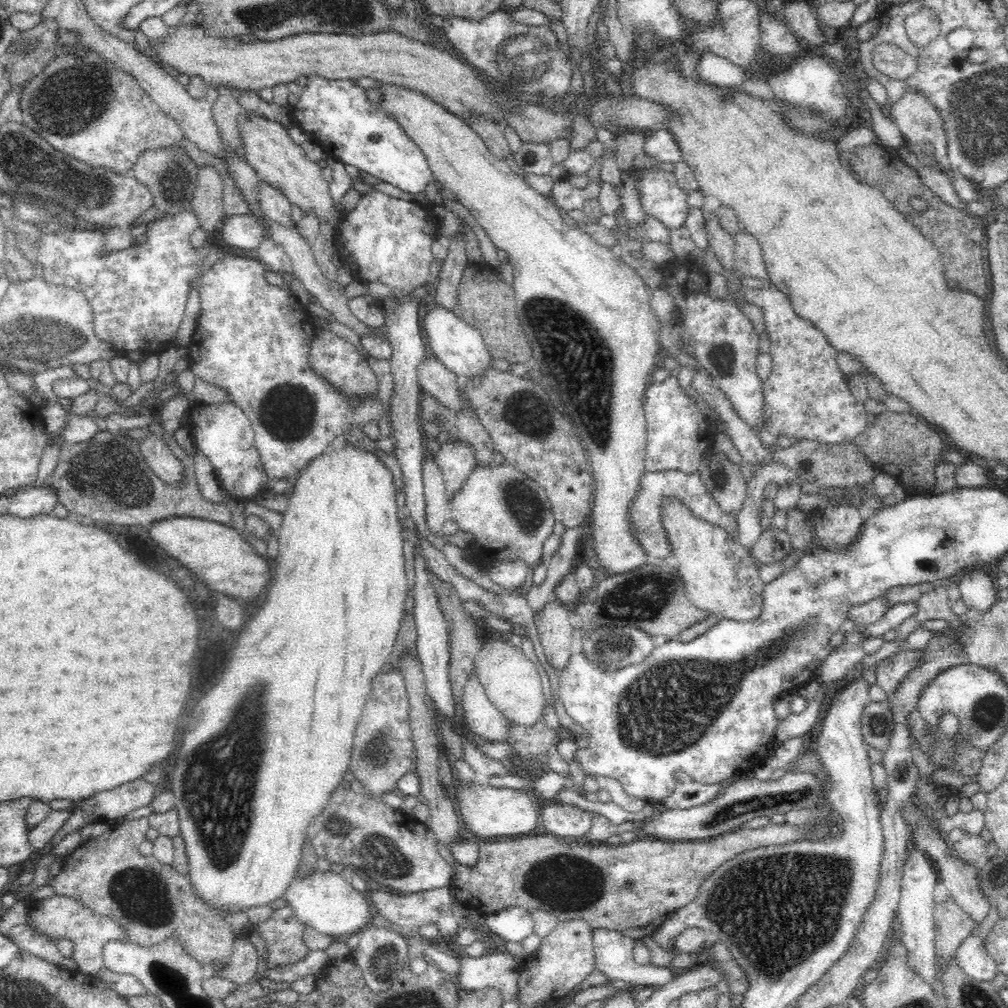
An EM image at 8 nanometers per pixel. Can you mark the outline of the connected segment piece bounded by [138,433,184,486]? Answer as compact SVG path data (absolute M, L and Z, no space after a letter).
M154 433L138 441L138 450L146 457L147 465L162 478L166 484L176 486L184 478L184 465L174 456L164 440Z

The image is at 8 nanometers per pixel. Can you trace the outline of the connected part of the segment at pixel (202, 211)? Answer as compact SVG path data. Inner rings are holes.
M213 166L197 167L197 180L191 200L191 210L199 221L199 228L211 234L218 223L226 220L223 213L224 183Z

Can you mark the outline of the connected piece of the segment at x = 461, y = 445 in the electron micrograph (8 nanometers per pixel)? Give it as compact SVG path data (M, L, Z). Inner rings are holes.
M443 442L441 443L440 450L434 456L434 461L436 461L436 465L440 467L440 473L442 473L446 489L446 499L448 499L450 504L451 498L464 486L469 474L476 467L474 447L468 444L468 442Z

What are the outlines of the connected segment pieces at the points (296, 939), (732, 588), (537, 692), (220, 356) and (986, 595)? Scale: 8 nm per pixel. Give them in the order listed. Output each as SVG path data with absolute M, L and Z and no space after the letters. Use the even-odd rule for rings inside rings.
M287 906L274 910L273 915L258 924L249 926L241 935L259 934L267 943L267 969L291 965L304 960L309 948L304 944L303 934L307 926L298 920L292 907Z
M672 497L670 501L668 501L668 504L664 504L662 506L662 512L661 512L661 525L663 526L663 529L666 531L667 534L667 542L670 543L671 548L671 556L669 559L670 563L674 563L674 567L677 567L678 576L682 579L682 582L684 583L684 588L686 589L687 597L689 598L689 601L696 606L696 608L700 608L703 611L708 611L709 613L714 613L719 618L722 619L730 619L736 622L750 622L751 620L754 620L755 618L758 618L758 615L762 612L762 605L763 605L763 596L762 591L765 589L765 583L760 579L760 575L758 572L760 572L760 564L757 563L749 554L748 550L744 549L742 545L735 544L734 538L730 537L724 529L712 524L708 523L706 520L702 520L696 515L693 514L693 511L688 506L683 506L676 497Z
M502 638L488 639L476 654L474 665L487 698L504 718L508 718L519 728L534 726L542 719L546 694L542 688L541 676L534 662L522 653L522 649L512 646Z
M226 254L224 260L218 260L216 264L206 270L206 274L202 276L201 286L199 288L199 296L201 309L199 315L196 318L196 325L191 341L188 344L188 362L189 370L193 372L197 378L207 382L208 384L215 384L216 386L224 389L226 394L225 402L234 403L239 406L245 415L250 419L251 425L254 429L254 439L256 439L256 449L260 453L260 461L264 465L264 471L268 474L271 479L287 479L293 474L298 474L312 458L320 456L322 452L326 451L328 446L331 446L336 442L338 436L343 436L344 432L348 430L358 430L362 428L366 422L376 422L380 424L380 418L384 416L384 403L378 399L378 397L360 397L354 399L354 397L348 397L344 393L340 393L336 387L332 384L327 383L326 380L322 379L314 370L311 368L309 362L310 344L312 344L312 338L315 334L316 318L311 313L305 310L305 306L294 297L289 290L284 288L278 288L278 286L272 286L268 284L267 280L264 279L264 272L266 267L262 263L252 260L252 258L240 258L240 256L231 256Z
M986 568L967 569L959 582L960 598L965 602L967 608L975 608L980 613L991 609L996 602L998 585L994 574Z

